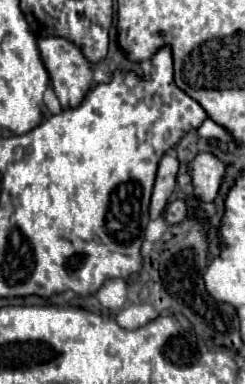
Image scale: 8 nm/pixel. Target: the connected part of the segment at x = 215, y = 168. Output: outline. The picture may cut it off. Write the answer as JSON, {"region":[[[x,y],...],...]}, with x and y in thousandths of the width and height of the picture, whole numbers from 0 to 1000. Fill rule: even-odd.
{"region":[[[873,398],[800,404],[776,435],[792,508],[808,508],[824,523],[873,523],[898,477],[914,471],[914,456],[922,456],[922,424],[906,424]]]}

